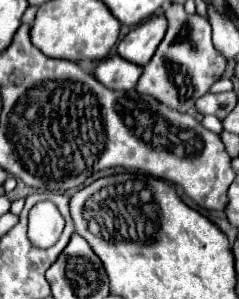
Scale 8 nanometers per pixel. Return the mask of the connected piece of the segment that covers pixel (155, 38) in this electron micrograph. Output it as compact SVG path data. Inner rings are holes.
M152 16L144 20L124 36L124 40L118 44L118 54L138 66L146 66L162 42L166 26L168 22L164 16Z

